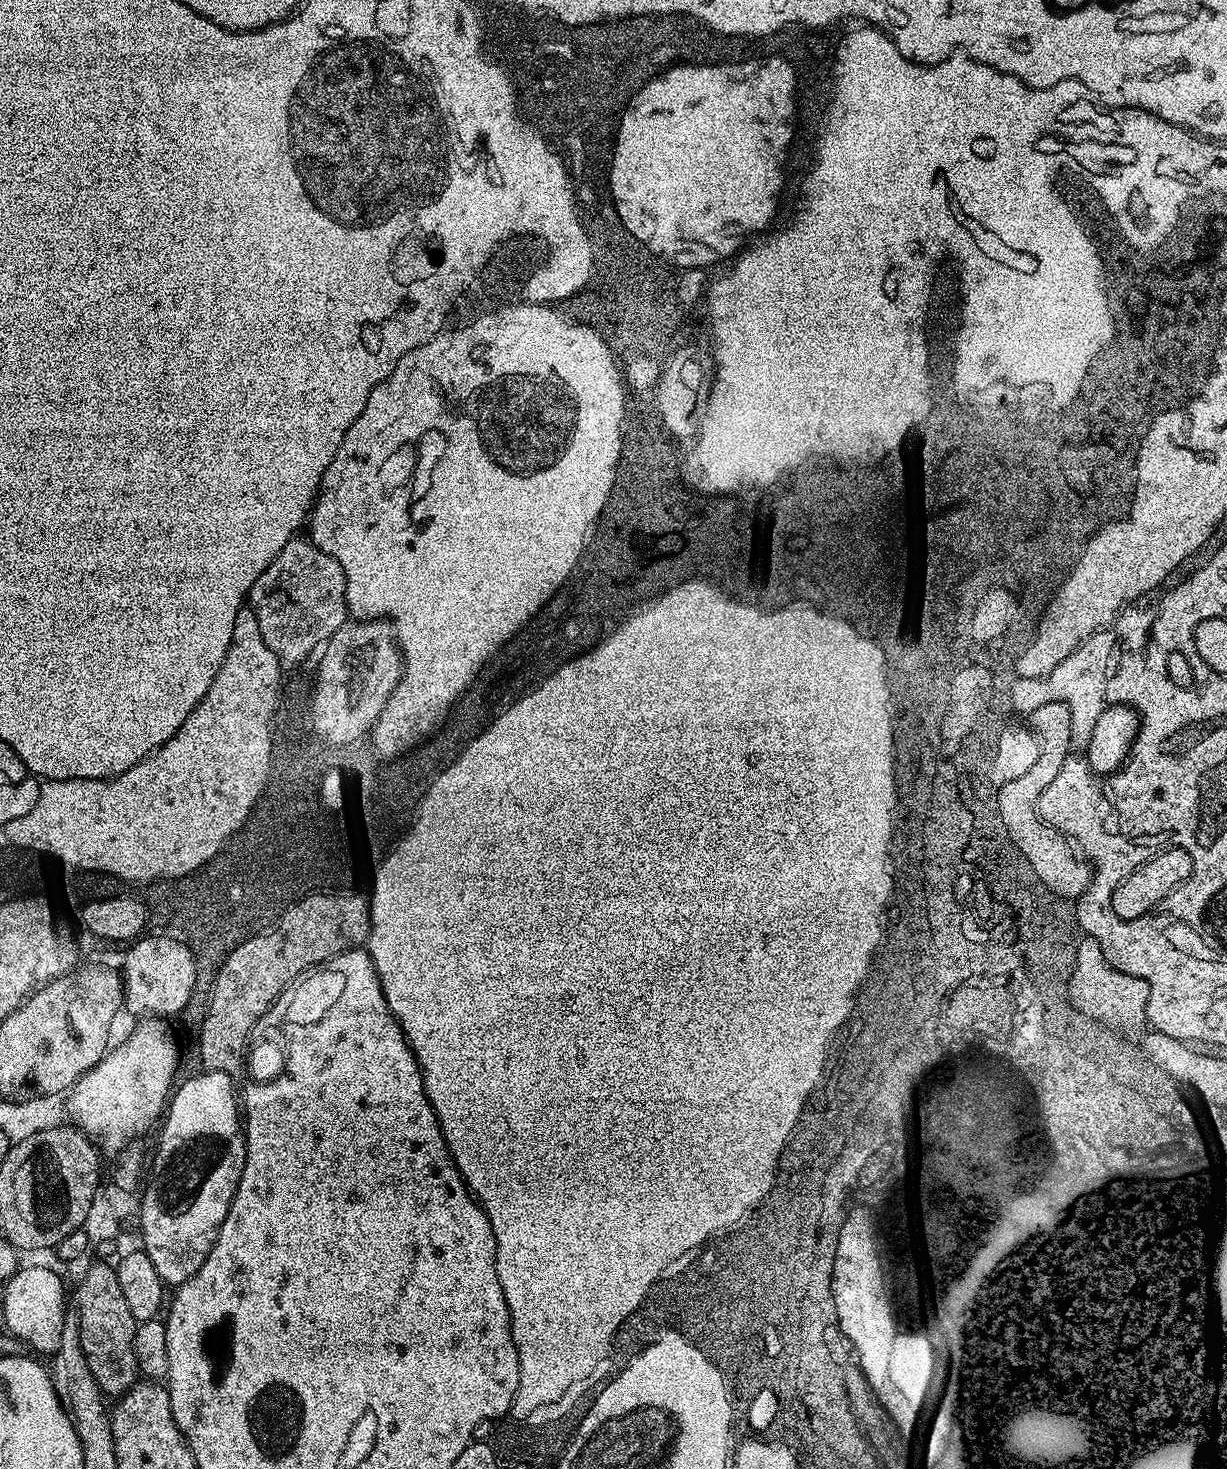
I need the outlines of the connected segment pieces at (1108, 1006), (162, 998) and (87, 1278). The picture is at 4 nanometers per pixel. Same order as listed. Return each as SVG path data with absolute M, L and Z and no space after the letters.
M1076 916L1072 919L1074 935L1072 935L1072 1004L1080 1008L1080 1016L1092 1016L1096 1020L1095 1029L1104 1028L1108 1032L1132 1034L1132 1024L1140 1024L1140 1016L1144 1016L1144 1003L1149 1002L1149 983L1140 977L1130 976L1106 963L1098 942L1091 938L1080 924L1082 920Z
M156 937L144 940L130 956L122 956L121 965L127 991L136 992L132 994L141 1010L167 1010L170 1006L184 1004L184 1000L187 1000L188 989L192 987L192 960L188 950L178 942Z
M94 1264L85 1272L76 1288L74 1311L80 1320L82 1350L85 1351L90 1373L105 1397L123 1396L138 1380L134 1354L137 1320L126 1304L122 1288L118 1286L118 1276L113 1265Z

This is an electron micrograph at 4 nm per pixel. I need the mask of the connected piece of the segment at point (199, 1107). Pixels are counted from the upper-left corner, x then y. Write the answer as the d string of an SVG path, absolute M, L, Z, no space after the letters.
M207 1070L189 1076L192 1077L181 1088L179 1085L171 1093L163 1117L164 1129L160 1132L156 1157L152 1160L152 1173L149 1176L147 1173L144 1196L142 1192L138 1207L140 1236L144 1239L142 1251L148 1255L150 1262L154 1262L158 1278L168 1286L182 1285L198 1274L202 1262L210 1254L212 1243L218 1238L246 1162L242 1112L238 1107L237 1089L236 1092L232 1089L234 1080L221 1072Z

